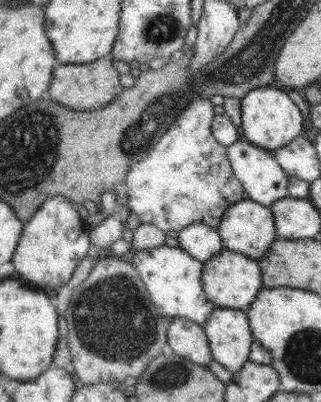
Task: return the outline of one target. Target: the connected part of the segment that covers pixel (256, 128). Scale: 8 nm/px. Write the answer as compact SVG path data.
M267 87L248 91L242 97L241 111L244 139L257 147L272 151L291 143L302 133L303 115L283 89Z

